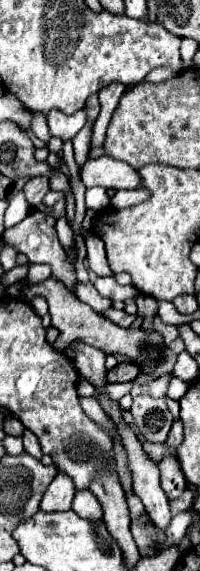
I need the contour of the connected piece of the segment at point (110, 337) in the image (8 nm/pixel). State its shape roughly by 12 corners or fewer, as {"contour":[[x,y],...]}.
{"contour":[[53,277],[27,285],[23,299],[45,295],[53,343],[75,339],[121,355],[153,373],[163,363],[163,335],[119,327],[81,303]]}

